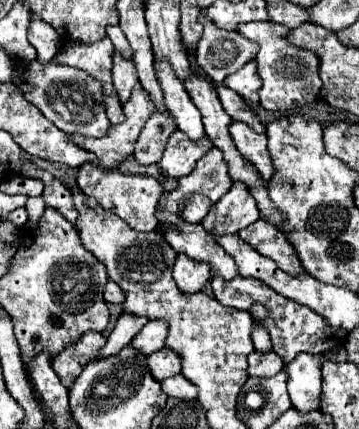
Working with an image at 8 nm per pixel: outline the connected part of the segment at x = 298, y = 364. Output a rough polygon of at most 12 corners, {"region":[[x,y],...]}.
{"region":[[301,353],[287,363],[289,397],[301,413],[321,405],[325,357]]}

